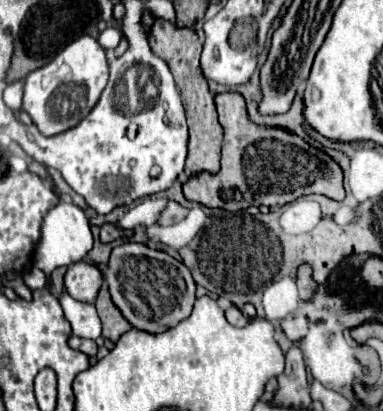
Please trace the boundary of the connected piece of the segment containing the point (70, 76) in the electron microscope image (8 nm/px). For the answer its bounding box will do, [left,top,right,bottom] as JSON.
[22,36,108,136]

